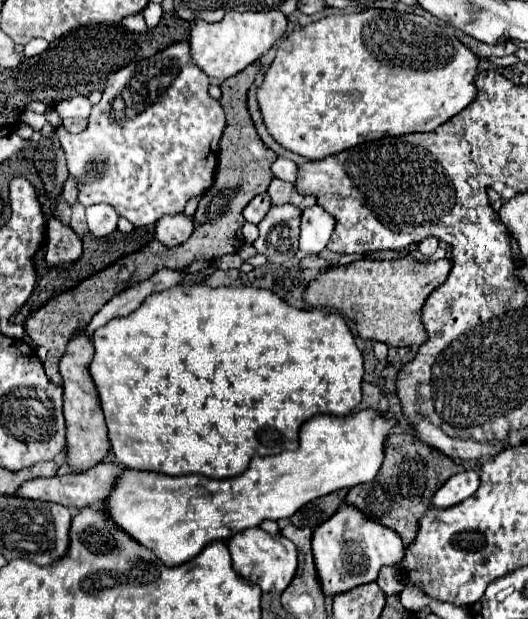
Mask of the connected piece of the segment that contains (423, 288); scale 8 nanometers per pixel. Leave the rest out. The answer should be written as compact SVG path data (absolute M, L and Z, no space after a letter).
M403 257L395 261L369 261L359 259L349 265L339 265L323 271L313 279L303 299L321 309L333 309L351 319L361 339L381 341L391 347L423 345L427 341L425 327L421 323L421 307L429 293L445 283L451 271L451 259L417 261Z

